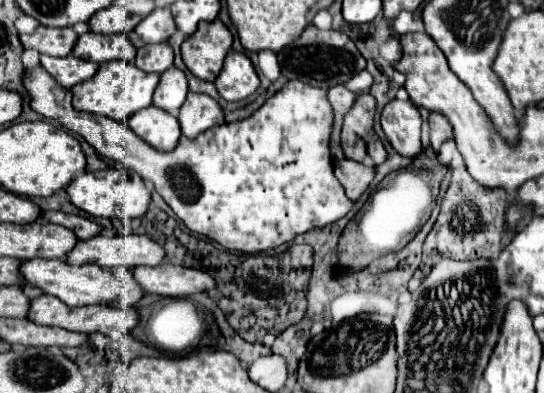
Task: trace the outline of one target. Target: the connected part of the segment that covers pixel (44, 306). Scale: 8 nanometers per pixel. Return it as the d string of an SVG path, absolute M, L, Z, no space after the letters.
M42 294L32 300L32 314L28 316L36 324L44 326L58 326L70 332L84 332L84 334L94 334L104 328L122 328L122 332L132 332L132 328L138 326L140 316L136 308L110 308L110 306L80 306L80 308L70 308L64 302L60 302L56 296Z

